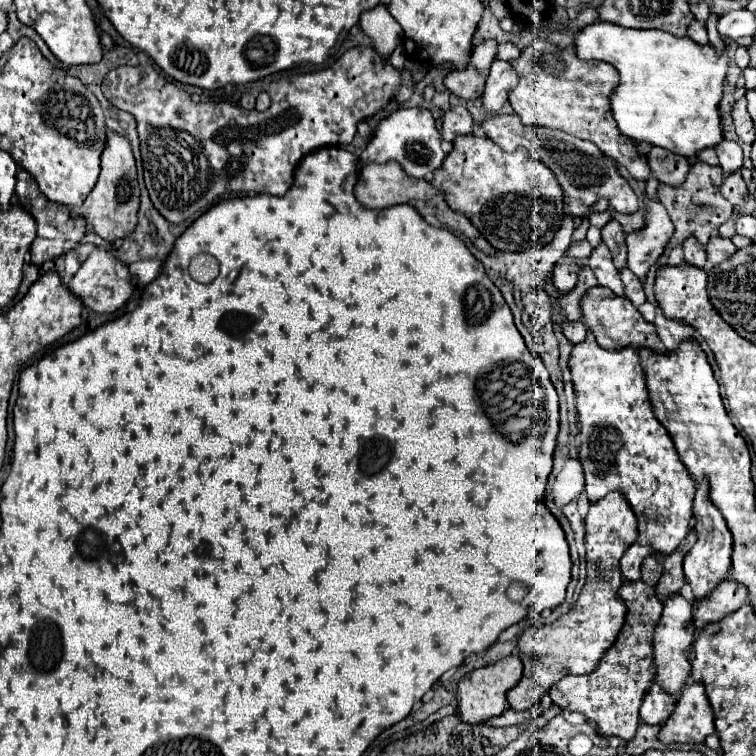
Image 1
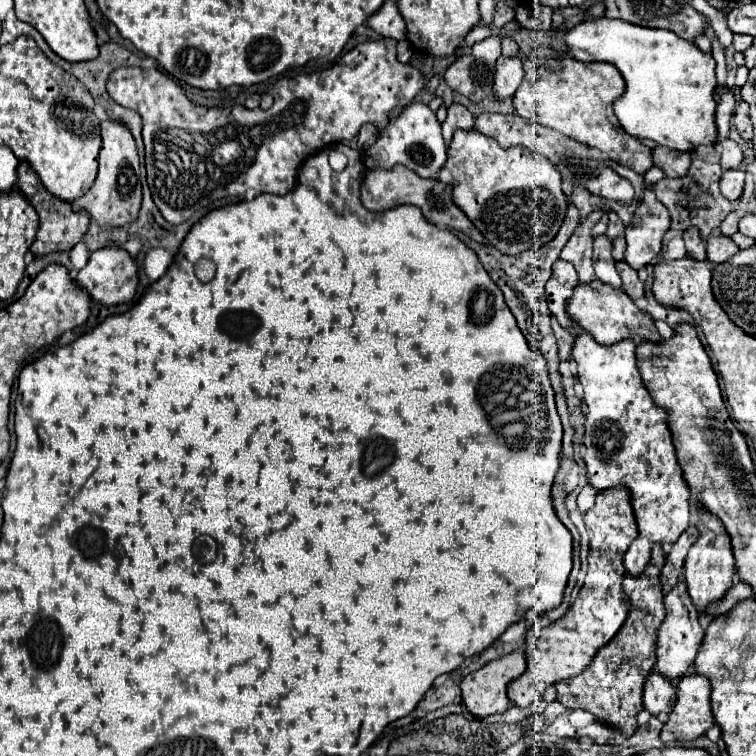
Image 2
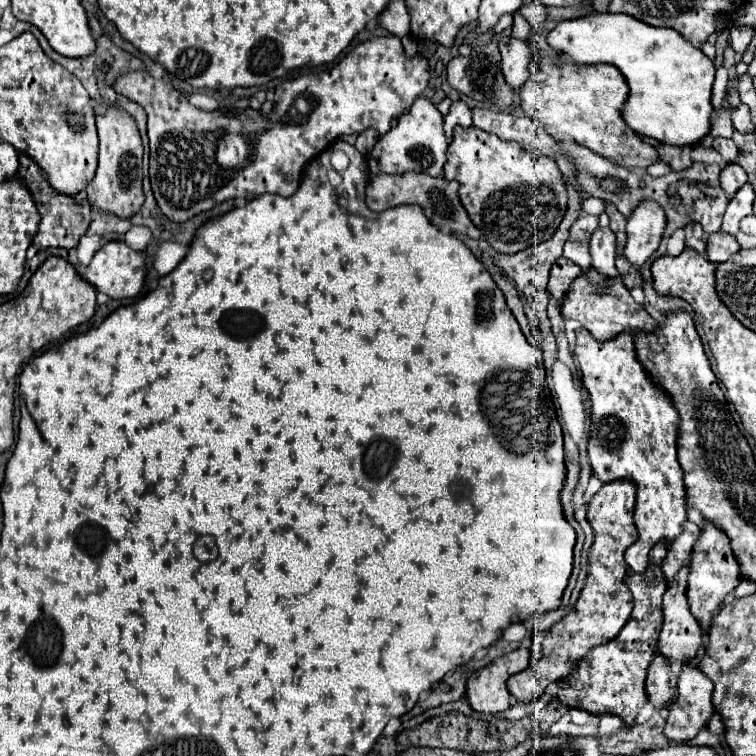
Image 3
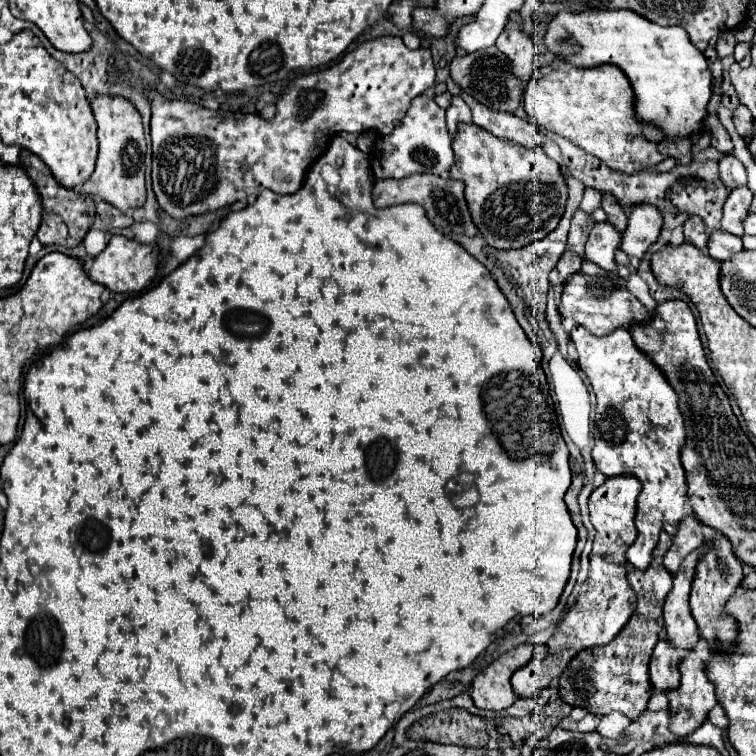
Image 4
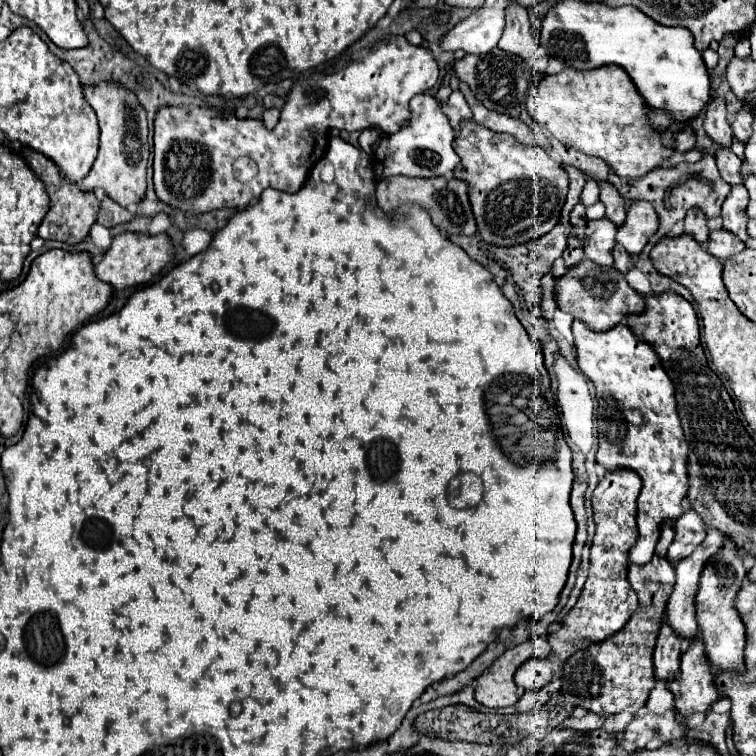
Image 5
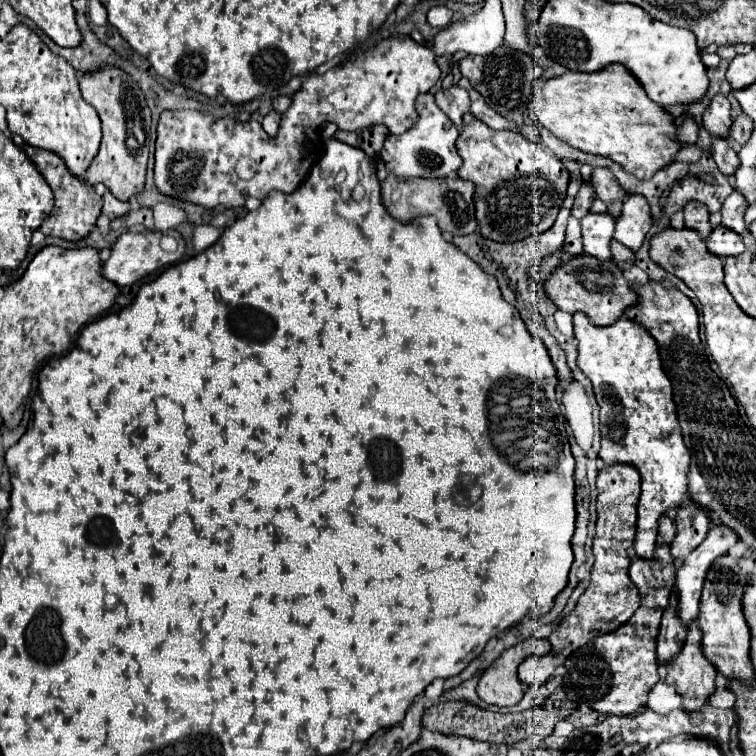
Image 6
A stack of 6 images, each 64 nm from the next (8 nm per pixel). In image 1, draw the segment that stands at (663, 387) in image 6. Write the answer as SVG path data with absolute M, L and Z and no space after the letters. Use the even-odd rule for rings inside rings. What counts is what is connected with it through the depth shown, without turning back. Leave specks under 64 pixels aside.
M588 334L584 342L572 348L570 370L572 384L576 390L576 410L582 438L580 462L586 474L586 496L590 502L600 500L602 496L614 490L620 490L626 496L630 508L638 518L638 538L624 552L620 568L626 580L638 580L640 566L646 556L650 556L654 550L660 554L670 554L680 546L680 542L688 534L696 484L692 484L692 478L688 476L688 472L684 472L684 464L680 464L680 458L676 456L676 448L672 444L672 438L668 436L668 430L654 416L636 348L604 350L596 344L594 336Z

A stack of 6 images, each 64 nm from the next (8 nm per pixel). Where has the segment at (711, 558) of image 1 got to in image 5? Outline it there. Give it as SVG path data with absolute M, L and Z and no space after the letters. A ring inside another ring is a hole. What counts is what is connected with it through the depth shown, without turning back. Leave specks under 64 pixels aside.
M730 546L722 548L704 568L704 576L700 578L700 588L696 594L696 618L698 628L706 646L706 656L716 670L726 672L746 672L744 666L744 646L746 646L746 630L736 612L736 596L742 588L746 570L742 560L730 550Z

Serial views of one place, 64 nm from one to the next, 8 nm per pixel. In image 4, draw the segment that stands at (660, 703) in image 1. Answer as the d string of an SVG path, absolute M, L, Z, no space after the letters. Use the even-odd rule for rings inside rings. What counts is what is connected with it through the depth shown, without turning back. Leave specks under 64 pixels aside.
M662 638L656 648L654 648L654 656L650 662L650 678L654 684L654 690L666 692L676 688L678 680L680 680L680 672L678 672L678 662L682 658L680 648L676 648L670 640Z

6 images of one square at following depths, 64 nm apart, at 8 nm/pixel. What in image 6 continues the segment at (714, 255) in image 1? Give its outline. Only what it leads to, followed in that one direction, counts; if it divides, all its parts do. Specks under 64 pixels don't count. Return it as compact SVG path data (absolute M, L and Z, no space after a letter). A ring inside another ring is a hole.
M718 226L712 230L712 234L708 236L706 240L708 244L708 250L720 258L728 258L728 256L736 256L736 254L742 254L744 252L744 242L742 238L726 228L726 226Z

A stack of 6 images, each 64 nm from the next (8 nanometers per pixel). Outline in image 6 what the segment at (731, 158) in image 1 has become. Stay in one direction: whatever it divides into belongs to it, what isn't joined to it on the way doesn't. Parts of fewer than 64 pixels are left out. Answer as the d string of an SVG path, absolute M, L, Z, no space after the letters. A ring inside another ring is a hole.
M714 94L704 112L704 128L712 136L726 138L730 124L732 124L732 106L726 94Z

